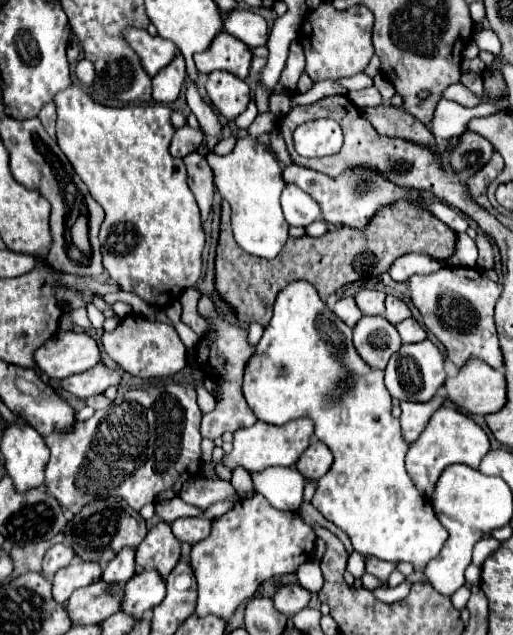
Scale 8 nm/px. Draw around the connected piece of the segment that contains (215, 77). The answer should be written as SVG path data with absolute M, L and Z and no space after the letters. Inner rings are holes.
M211 72L205 90L225 120L235 120L251 100L249 86L231 72Z

